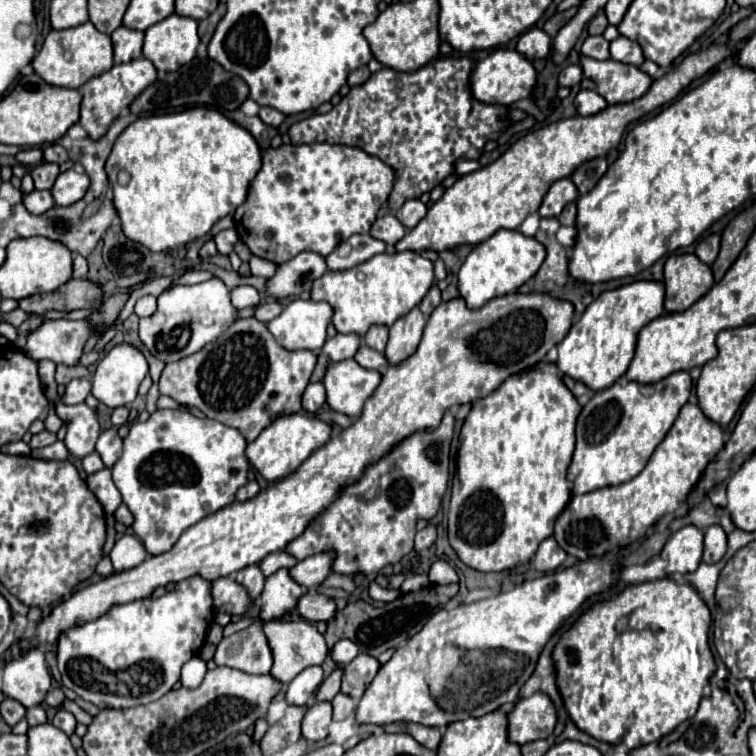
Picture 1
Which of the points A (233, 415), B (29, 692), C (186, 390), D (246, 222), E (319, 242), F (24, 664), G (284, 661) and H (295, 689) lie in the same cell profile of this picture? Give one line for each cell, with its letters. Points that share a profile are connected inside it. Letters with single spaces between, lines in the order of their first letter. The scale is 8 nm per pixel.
A C
B F
D E
G
H

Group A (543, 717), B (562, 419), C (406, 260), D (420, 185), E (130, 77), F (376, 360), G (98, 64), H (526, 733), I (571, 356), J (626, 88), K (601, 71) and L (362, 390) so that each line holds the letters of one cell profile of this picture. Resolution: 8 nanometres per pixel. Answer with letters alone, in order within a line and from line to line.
A H
B
C
D
E
F
G
I
J K
L

